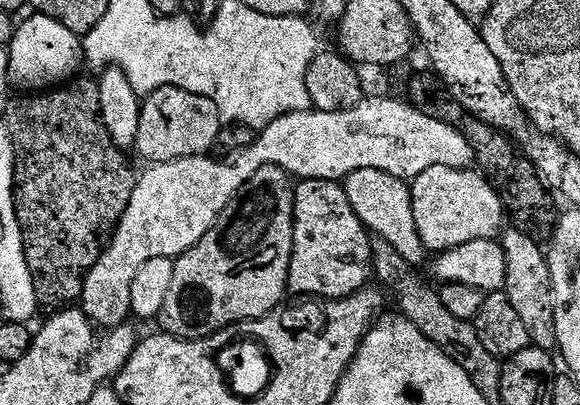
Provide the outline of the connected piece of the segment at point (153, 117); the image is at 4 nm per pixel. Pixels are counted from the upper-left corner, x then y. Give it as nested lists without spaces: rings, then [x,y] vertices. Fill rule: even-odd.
[[[164,87],[144,96],[135,151],[136,154],[141,154],[146,159],[144,162],[149,165],[190,159],[196,155],[208,156],[222,126],[219,109],[208,95],[196,95],[178,87]]]

